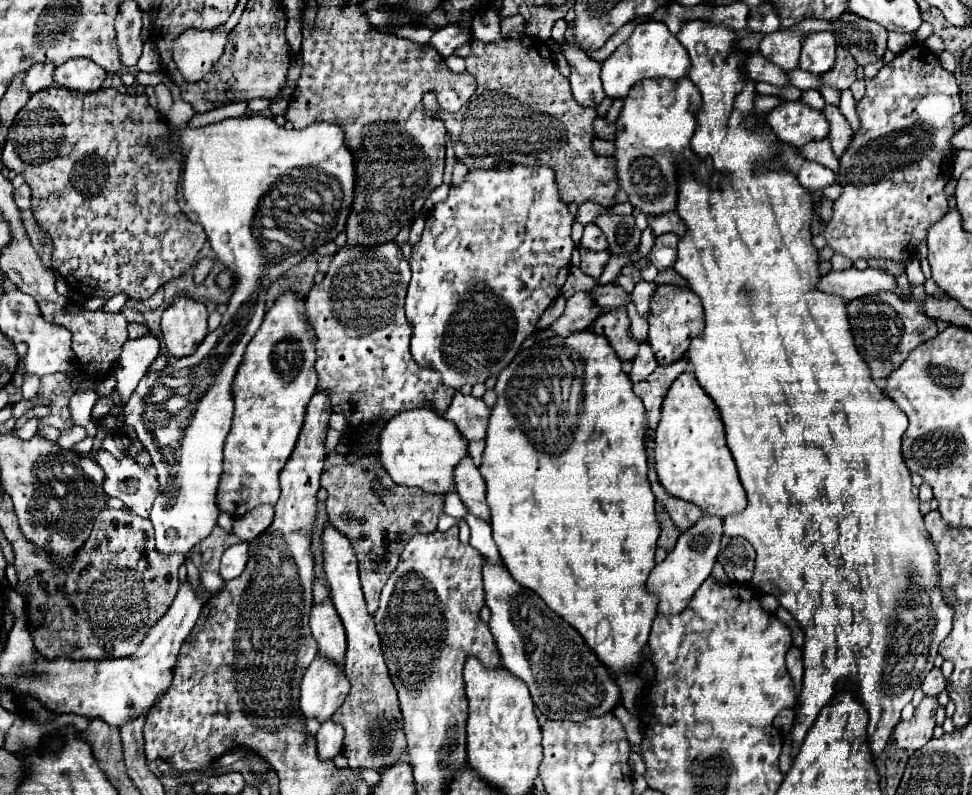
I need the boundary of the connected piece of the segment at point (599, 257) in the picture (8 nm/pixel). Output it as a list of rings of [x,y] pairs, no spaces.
[[[580,249],[580,255],[582,255],[582,263],[580,263],[582,273],[586,273],[590,277],[596,277],[596,279],[602,275],[602,271],[608,265],[608,259],[610,259],[608,251],[586,251],[586,249]]]

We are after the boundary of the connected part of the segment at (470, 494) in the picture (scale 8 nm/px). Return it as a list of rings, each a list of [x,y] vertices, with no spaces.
[[[472,455],[462,457],[462,461],[454,467],[454,483],[468,511],[480,519],[490,519],[490,511],[486,505],[486,483],[484,477],[478,473]]]

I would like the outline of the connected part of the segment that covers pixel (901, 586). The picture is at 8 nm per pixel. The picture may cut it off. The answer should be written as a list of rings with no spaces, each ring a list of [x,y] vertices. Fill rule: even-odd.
[[[702,21],[686,23],[680,33],[676,35],[678,41],[686,47],[692,59],[692,69],[688,77],[702,93],[702,109],[698,111],[698,127],[692,135],[692,151],[698,157],[712,157],[714,169],[724,175],[720,179],[718,189],[708,189],[704,183],[698,183],[690,173],[680,175],[678,185],[678,215],[688,225],[688,233],[678,241],[678,259],[674,269],[688,279],[690,289],[702,299],[704,305],[704,331],[694,337],[688,349],[688,363],[692,363],[694,375],[698,383],[704,387],[704,391],[714,399],[714,403],[720,409],[724,427],[726,427],[726,441],[732,451],[732,457],[736,461],[742,487],[748,495],[748,505],[740,515],[730,515],[724,519],[724,533],[730,537],[744,537],[750,541],[750,545],[756,551],[756,565],[754,565],[754,577],[750,585],[758,593],[774,595],[778,603],[792,613],[792,617],[800,623],[804,631],[804,649],[802,649],[802,661],[804,661],[804,677],[802,677],[802,691],[798,697],[798,705],[794,709],[794,725],[790,731],[792,739],[792,757],[798,755],[800,745],[804,741],[806,731],[818,717],[820,709],[832,701],[836,687],[840,683],[848,683],[854,689],[854,695],[868,711],[868,745],[870,753],[876,759],[888,745],[892,737],[892,729],[900,721],[900,711],[906,703],[912,701],[914,691],[920,687],[928,671],[934,667],[934,657],[938,655],[938,645],[952,629],[952,609],[944,601],[940,589],[938,589],[938,551],[934,549],[930,535],[926,533],[922,515],[918,511],[918,489],[910,481],[910,471],[904,465],[902,453],[900,453],[900,441],[908,427],[908,417],[898,409],[894,401],[890,401],[886,395],[882,395],[882,389],[876,385],[876,381],[870,377],[870,369],[864,363],[864,359],[858,355],[854,347],[854,339],[850,333],[850,323],[846,317],[846,301],[838,295],[828,295],[816,289],[816,281],[820,277],[818,273],[818,251],[812,245],[810,235],[810,221],[812,221],[812,197],[810,191],[806,191],[792,173],[782,171],[764,171],[760,175],[754,173],[756,163],[764,163],[770,159],[776,151],[776,135],[764,125],[764,131],[758,131],[758,119],[754,111],[754,81],[750,81],[742,73],[742,57],[744,51],[730,51],[734,47],[734,31],[726,27],[716,27]],[[696,43],[706,45],[706,53],[696,51]]]

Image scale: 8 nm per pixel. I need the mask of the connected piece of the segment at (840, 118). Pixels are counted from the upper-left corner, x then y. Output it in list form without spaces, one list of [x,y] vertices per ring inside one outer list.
[[[826,105],[822,109],[822,115],[826,117],[826,121],[830,123],[830,133],[828,133],[828,139],[830,139],[830,145],[832,145],[832,151],[836,157],[840,157],[844,153],[844,149],[848,147],[850,143],[850,137],[852,137],[852,127],[850,123],[846,121],[846,117],[840,113],[840,109],[836,105]]]

